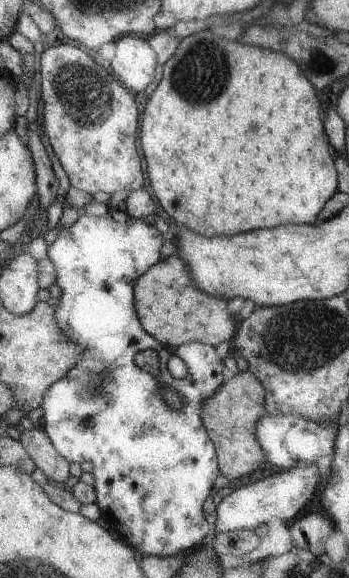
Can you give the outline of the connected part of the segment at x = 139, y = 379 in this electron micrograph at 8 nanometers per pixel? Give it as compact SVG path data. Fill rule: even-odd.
M116 209L108 210L104 216L92 216L85 213L84 210L80 211L80 218L78 222L74 222L70 228L57 227L56 239L50 246L48 246L48 257L54 266L56 266L56 285L60 288L62 295L59 297L58 306L56 306L56 320L58 320L58 328L76 344L84 346L84 352L80 358L80 362L64 376L61 380L58 380L56 384L52 384L48 388L48 392L42 400L42 405L37 413L39 416L41 427L44 428L45 432L48 434L50 440L54 444L54 447L58 450L59 454L62 454L66 460L70 463L82 462L92 462L93 464L93 476L95 477L94 488L97 491L97 505L99 507L101 517L114 529L116 529L128 542L130 547L132 547L140 555L155 555L155 556L176 556L180 554L182 550L186 552L188 548L200 544L208 534L210 530L215 529L214 525L206 523L206 514L204 514L204 508L202 504L210 492L214 488L214 482L216 478L221 474L221 466L219 465L219 458L217 454L217 449L210 439L209 433L207 432L204 424L204 419L202 418L202 406L204 406L204 400L212 398L220 388L226 383L226 376L224 376L224 360L218 356L216 348L213 345L205 343L188 343L180 347L166 346L158 342L154 336L151 336L143 328L140 318L138 317L138 312L136 311L135 304L135 292L134 292L134 282L144 276L150 268L154 267L154 264L158 264L162 260L162 245L166 242L166 236L160 234L160 230L156 226L151 224L146 224L144 220L131 218L128 216L126 211L117 211ZM146 349L152 349L158 353L159 363L162 364L162 380L160 376L154 376L142 368L136 366L134 362L134 356L138 352L142 352ZM172 356L179 357L187 366L187 375L180 379L174 378L168 370L168 360ZM158 382L166 382L168 386L172 386L174 390L178 390L184 400L186 400L186 406L182 410L172 410L166 400L162 400L160 396L160 388L158 388Z

